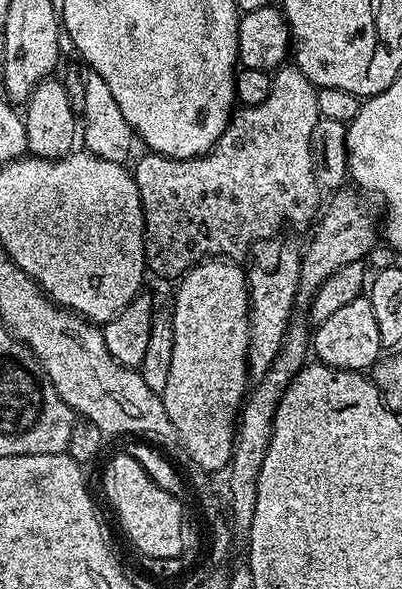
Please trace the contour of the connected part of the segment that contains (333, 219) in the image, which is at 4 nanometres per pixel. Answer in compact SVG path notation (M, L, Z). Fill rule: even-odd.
M354 193L336 194L331 199L330 206L327 209L325 206L317 225L318 230L315 231L310 246L305 246L302 255L297 299L297 304L302 307L309 306L310 302L314 300L316 291L333 273L340 271L340 267L348 267L348 263L366 259L366 256L373 251L378 237L380 241L379 226L378 229L374 226L373 215L366 213L365 203Z

